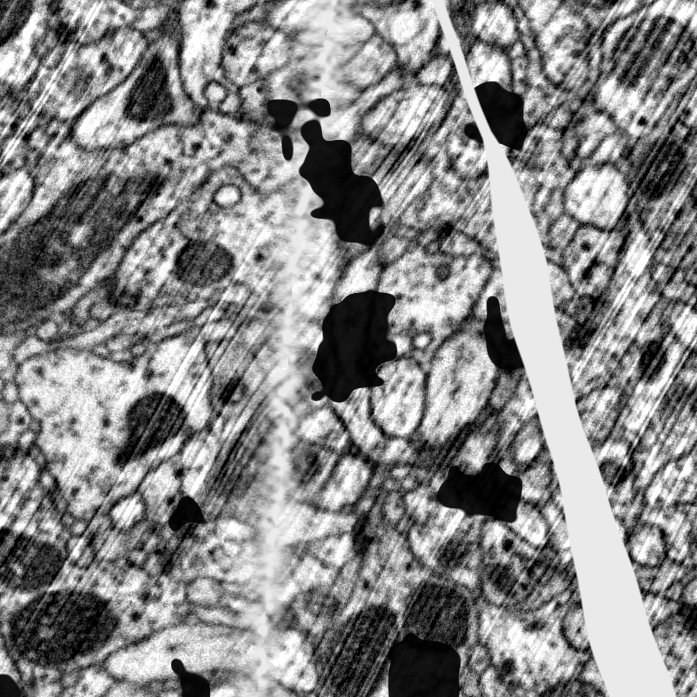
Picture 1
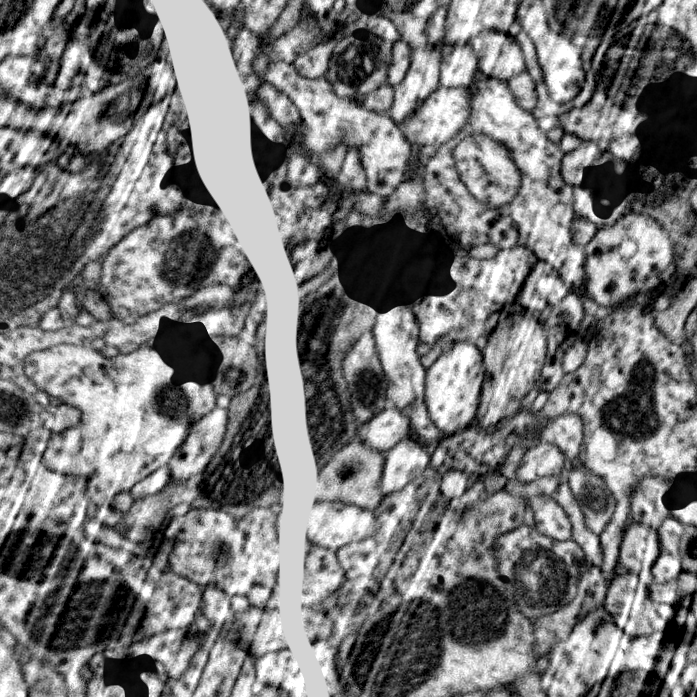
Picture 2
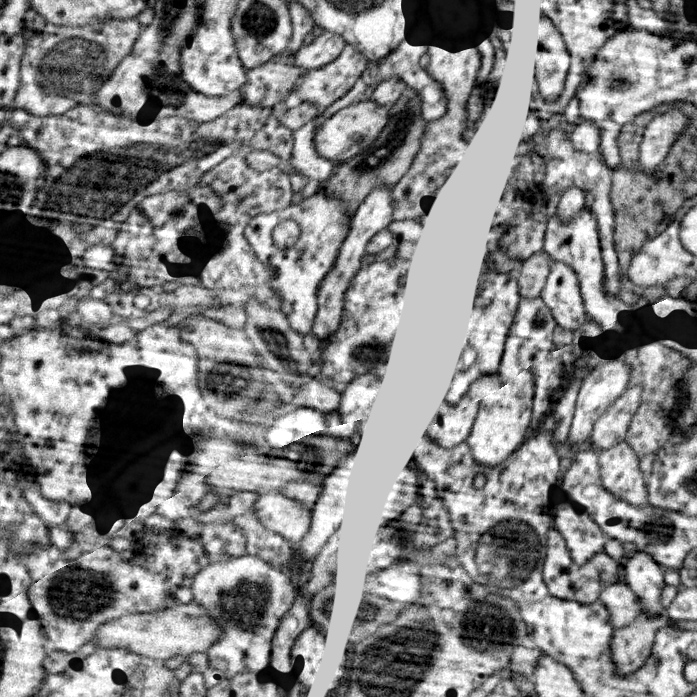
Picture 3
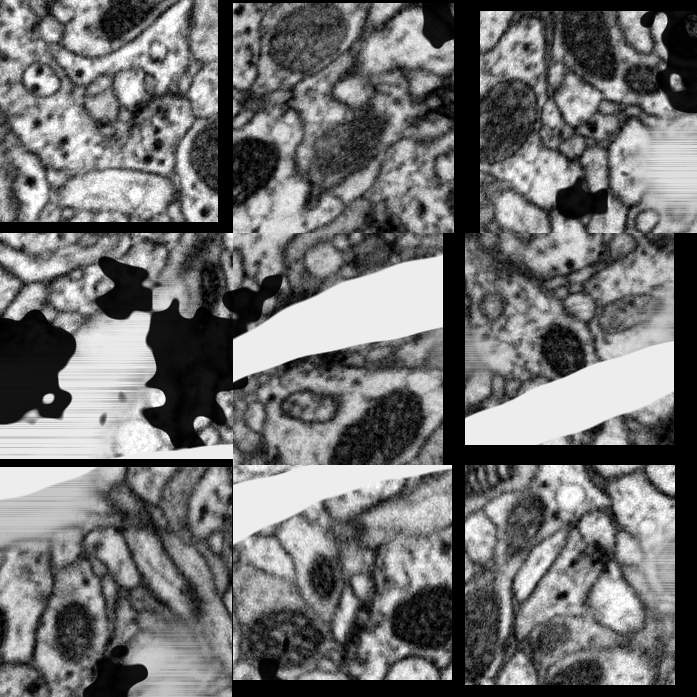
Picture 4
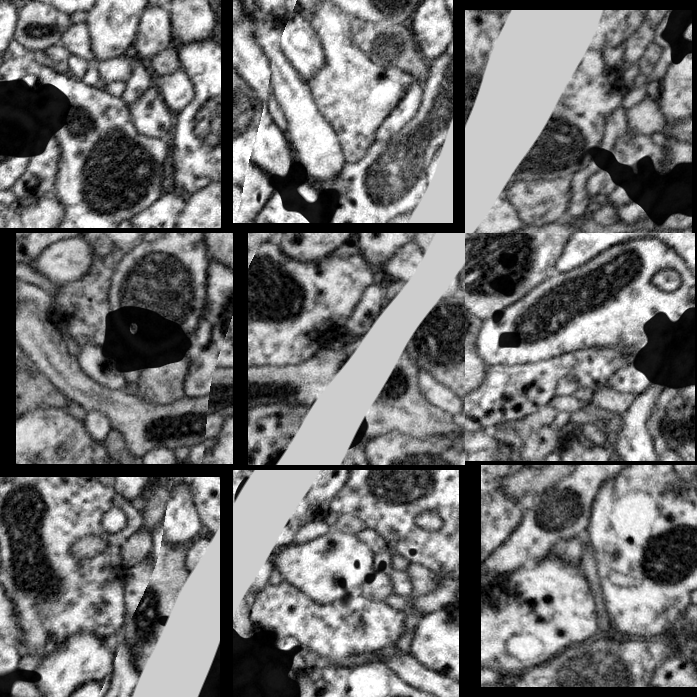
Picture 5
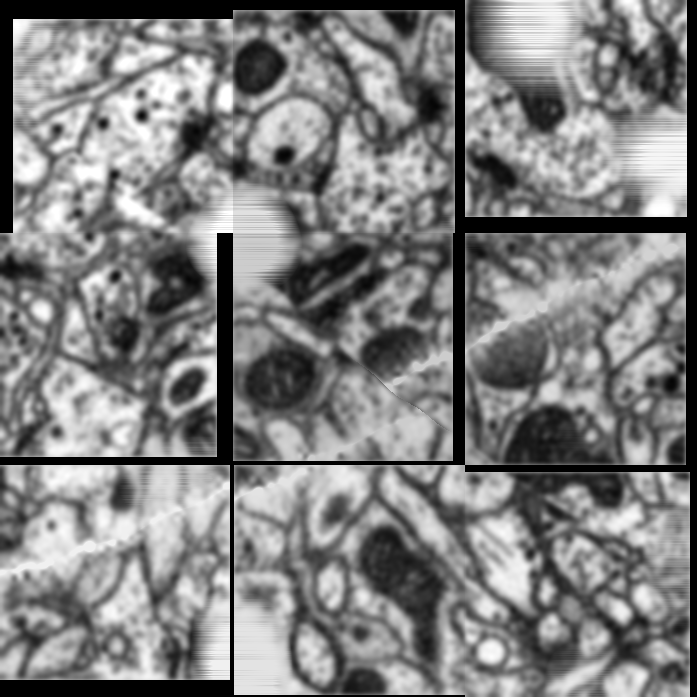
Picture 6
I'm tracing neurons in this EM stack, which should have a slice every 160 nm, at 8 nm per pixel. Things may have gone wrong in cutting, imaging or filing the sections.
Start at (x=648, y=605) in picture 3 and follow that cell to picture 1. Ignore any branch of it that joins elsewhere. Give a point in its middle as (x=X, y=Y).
(x=646, y=547)

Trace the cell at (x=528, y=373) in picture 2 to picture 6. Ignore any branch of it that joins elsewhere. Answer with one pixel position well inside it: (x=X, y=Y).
(x=479, y=476)

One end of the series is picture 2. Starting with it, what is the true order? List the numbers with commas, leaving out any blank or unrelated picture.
2, 1, 3, 4, 5, 6

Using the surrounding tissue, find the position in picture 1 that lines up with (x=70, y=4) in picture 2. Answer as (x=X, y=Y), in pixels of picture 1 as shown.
(x=57, y=19)

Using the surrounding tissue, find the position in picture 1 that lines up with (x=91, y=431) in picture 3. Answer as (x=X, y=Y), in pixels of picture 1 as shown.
(x=110, y=446)

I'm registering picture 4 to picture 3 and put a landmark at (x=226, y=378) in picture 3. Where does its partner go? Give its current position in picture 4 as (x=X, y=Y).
(x=267, y=640)

